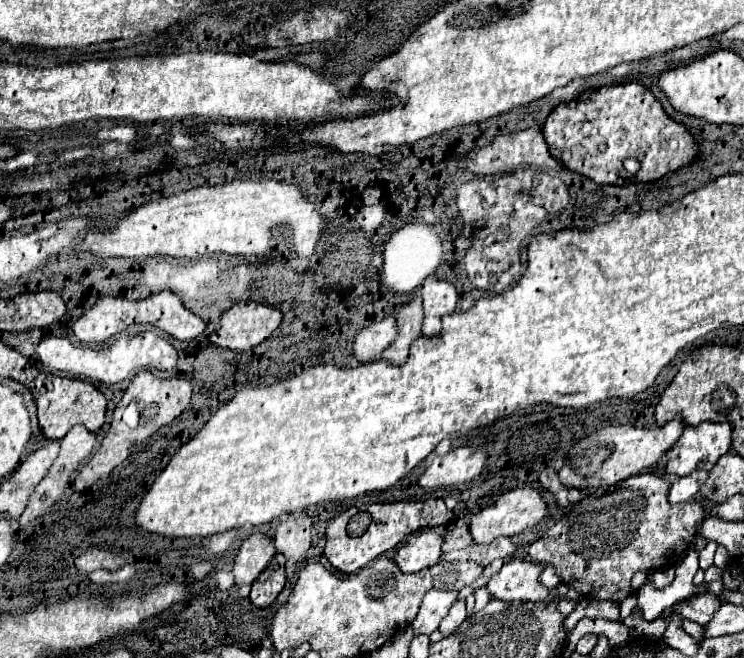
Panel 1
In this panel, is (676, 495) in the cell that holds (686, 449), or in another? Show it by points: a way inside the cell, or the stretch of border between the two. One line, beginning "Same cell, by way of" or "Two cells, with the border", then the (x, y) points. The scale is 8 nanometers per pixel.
Two cells, with the border (672, 477), (683, 477), (699, 470), (706, 470), (707, 472), (709, 472)

